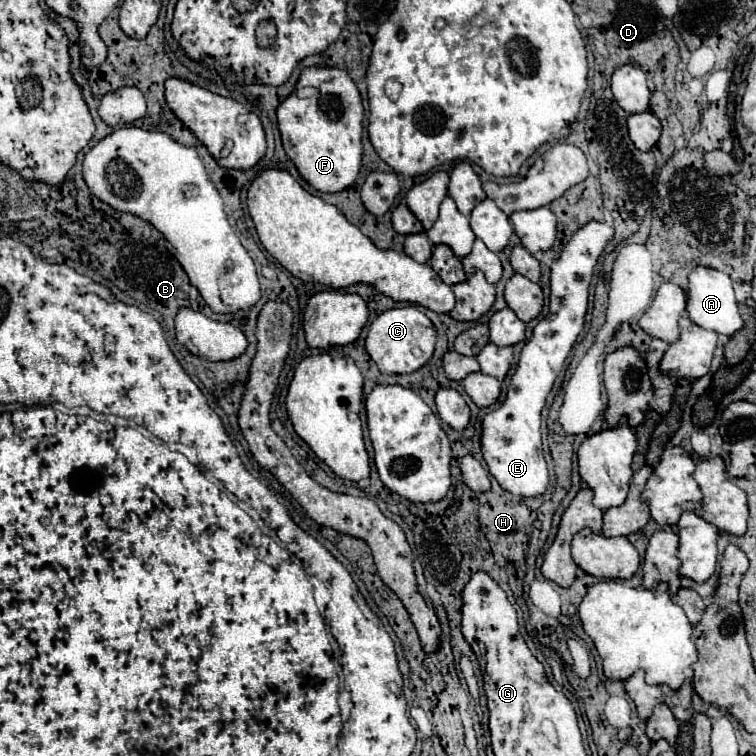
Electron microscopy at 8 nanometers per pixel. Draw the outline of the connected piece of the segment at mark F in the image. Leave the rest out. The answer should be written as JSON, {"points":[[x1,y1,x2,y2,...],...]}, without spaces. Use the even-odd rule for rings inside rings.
{"points":[[325,66,305,68,295,92,279,104,277,120,287,156,315,190,339,192,355,184,363,154,363,104,355,82,345,70],[301,88,315,88,315,92,313,96,303,98,299,96]]}

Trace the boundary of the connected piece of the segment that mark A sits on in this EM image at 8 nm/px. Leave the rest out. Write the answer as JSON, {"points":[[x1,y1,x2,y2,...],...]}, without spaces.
{"points":[[695,268,689,274,689,290,687,290,687,316,691,322,705,330,715,330,717,334,731,336,743,326,743,318,737,308,737,300,733,294,731,278,719,270,713,268]]}

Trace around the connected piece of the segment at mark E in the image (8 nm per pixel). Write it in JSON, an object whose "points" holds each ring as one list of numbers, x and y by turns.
{"points":[[591,220,573,234,573,238,561,250,559,258,551,264,549,314,533,328,531,338,523,346,503,406,483,418,483,458,501,488,511,494,529,498,539,496,547,490,549,472,541,454,541,410,559,370,567,360,567,354,571,352,579,332,583,330,593,268,611,238,613,228,609,224]]}

